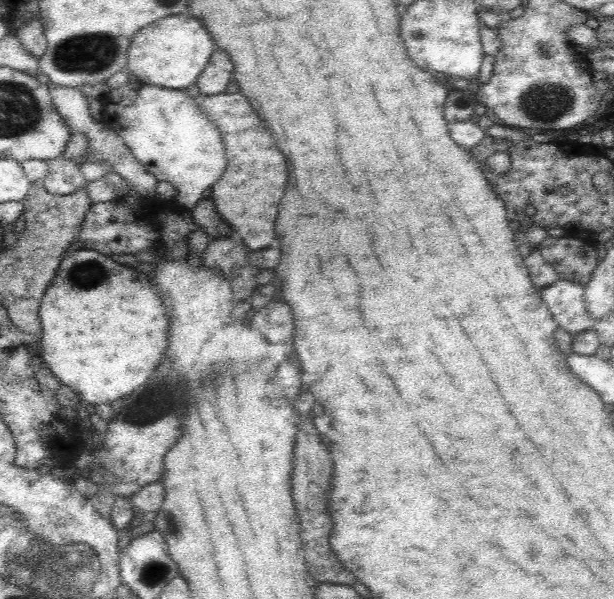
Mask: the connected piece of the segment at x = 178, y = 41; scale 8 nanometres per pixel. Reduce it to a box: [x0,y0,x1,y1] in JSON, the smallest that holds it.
[126,16,215,90]

